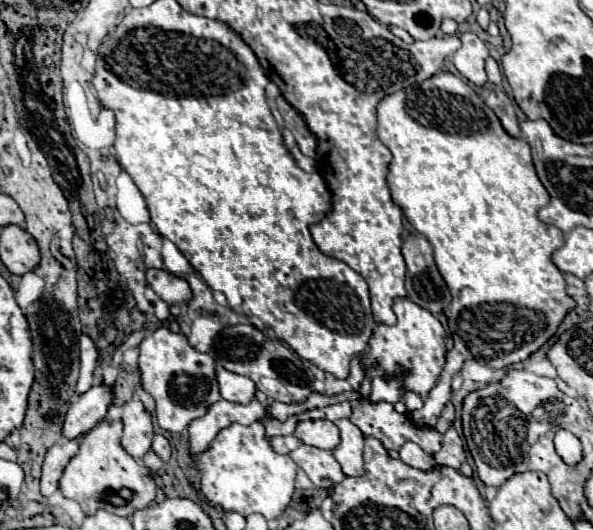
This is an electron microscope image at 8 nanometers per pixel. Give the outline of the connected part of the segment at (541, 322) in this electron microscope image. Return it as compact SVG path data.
M439 71L419 85L387 95L377 105L377 117L377 135L393 153L387 173L391 199L433 245L435 263L453 295L449 329L455 347L447 353L441 379L429 391L423 409L413 411L417 425L435 427L443 405L451 397L451 379L463 361L481 359L493 369L519 363L553 337L557 325L575 307L565 291L563 273L551 263L551 251L563 245L563 233L537 219L537 211L549 203L549 195L535 173L529 145L507 135L497 115L457 75Z

